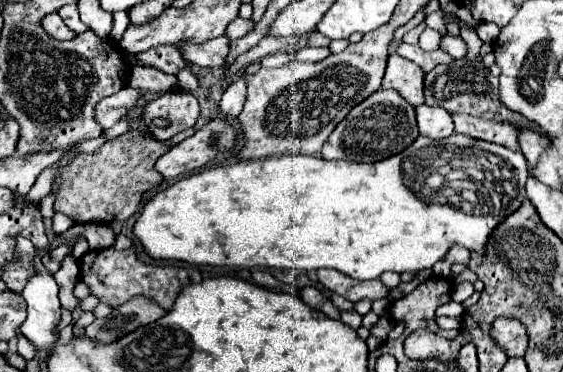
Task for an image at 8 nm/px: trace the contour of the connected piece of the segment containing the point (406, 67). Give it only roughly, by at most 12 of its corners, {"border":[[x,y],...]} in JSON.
{"border":[[389,55],[383,89],[399,91],[413,107],[425,103],[417,63]]}

